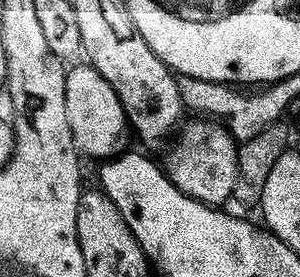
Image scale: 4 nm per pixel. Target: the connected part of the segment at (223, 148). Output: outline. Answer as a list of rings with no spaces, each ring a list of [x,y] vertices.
[[[212,120],[193,121],[197,122],[186,121],[180,127],[176,135],[177,143],[165,154],[163,169],[175,184],[175,188],[179,188],[179,192],[206,202],[208,206],[220,207],[225,204],[221,202],[229,202],[233,197],[233,186],[237,182],[239,146],[221,123]]]

